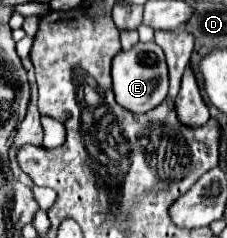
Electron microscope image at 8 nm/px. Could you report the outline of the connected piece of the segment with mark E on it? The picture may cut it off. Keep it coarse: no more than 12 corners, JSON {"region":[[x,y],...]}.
{"region":[[155,42],[119,52],[111,66],[119,106],[145,114],[169,90]]}

